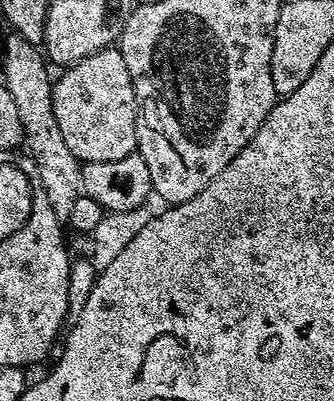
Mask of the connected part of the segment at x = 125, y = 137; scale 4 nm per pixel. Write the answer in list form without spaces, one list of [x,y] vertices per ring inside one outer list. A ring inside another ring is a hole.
[[[106,48],[79,60],[73,66],[64,67],[52,83],[55,122],[63,134],[63,142],[81,164],[99,160],[123,160],[137,148],[137,97],[123,64],[120,49]]]

